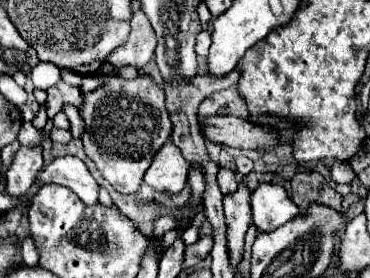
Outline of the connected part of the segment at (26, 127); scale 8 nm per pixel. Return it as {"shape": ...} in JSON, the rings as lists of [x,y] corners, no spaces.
{"shape":[[[52,119],[47,120],[46,126],[43,130],[33,128],[31,122],[23,122],[17,140],[19,140],[19,144],[25,146],[25,148],[39,148],[39,146],[43,146],[43,142],[47,140],[47,137],[50,137],[53,126]]]}

